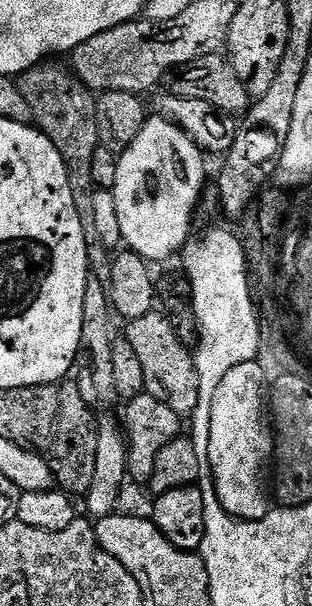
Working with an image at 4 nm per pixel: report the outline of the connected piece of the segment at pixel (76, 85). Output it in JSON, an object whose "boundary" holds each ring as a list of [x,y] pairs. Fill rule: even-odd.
{"boundary":[[[43,62],[29,68],[17,77],[16,83],[24,102],[32,109],[32,118],[39,132],[43,132],[60,150],[64,166],[68,170],[68,182],[72,186],[72,198],[76,202],[76,214],[80,214],[80,226],[84,230],[86,257],[90,264],[91,277],[102,284],[109,285],[112,276],[111,251],[103,244],[95,223],[93,194],[96,187],[92,176],[93,155],[99,148],[98,127],[96,126],[95,93],[91,92],[69,67],[61,68],[54,62]]]}

